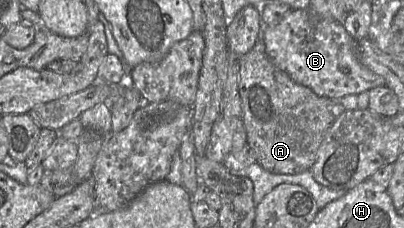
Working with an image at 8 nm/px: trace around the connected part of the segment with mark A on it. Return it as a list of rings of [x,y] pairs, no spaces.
[[[262,39],[240,57],[238,89],[242,102],[242,120],[246,129],[247,145],[254,152],[256,162],[275,174],[298,174],[310,170],[327,130],[335,121],[332,108],[335,101],[316,95],[310,88],[294,82],[278,69],[266,54]]]

